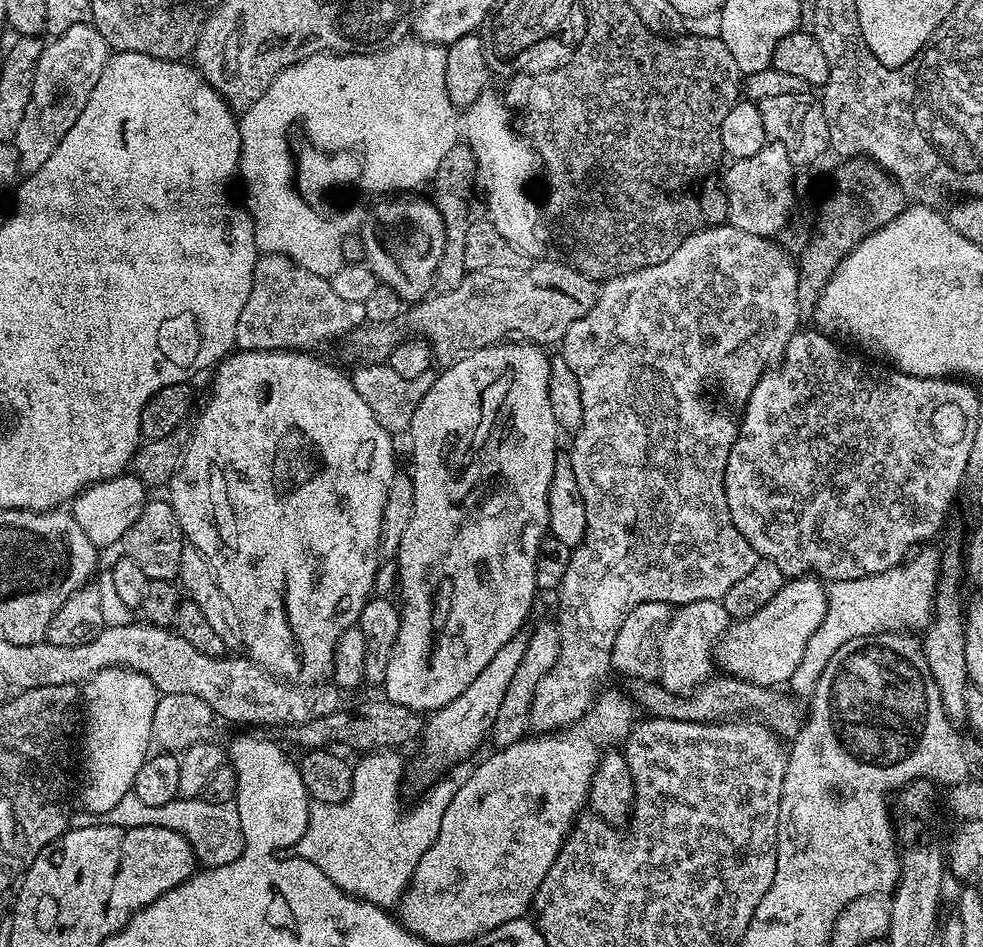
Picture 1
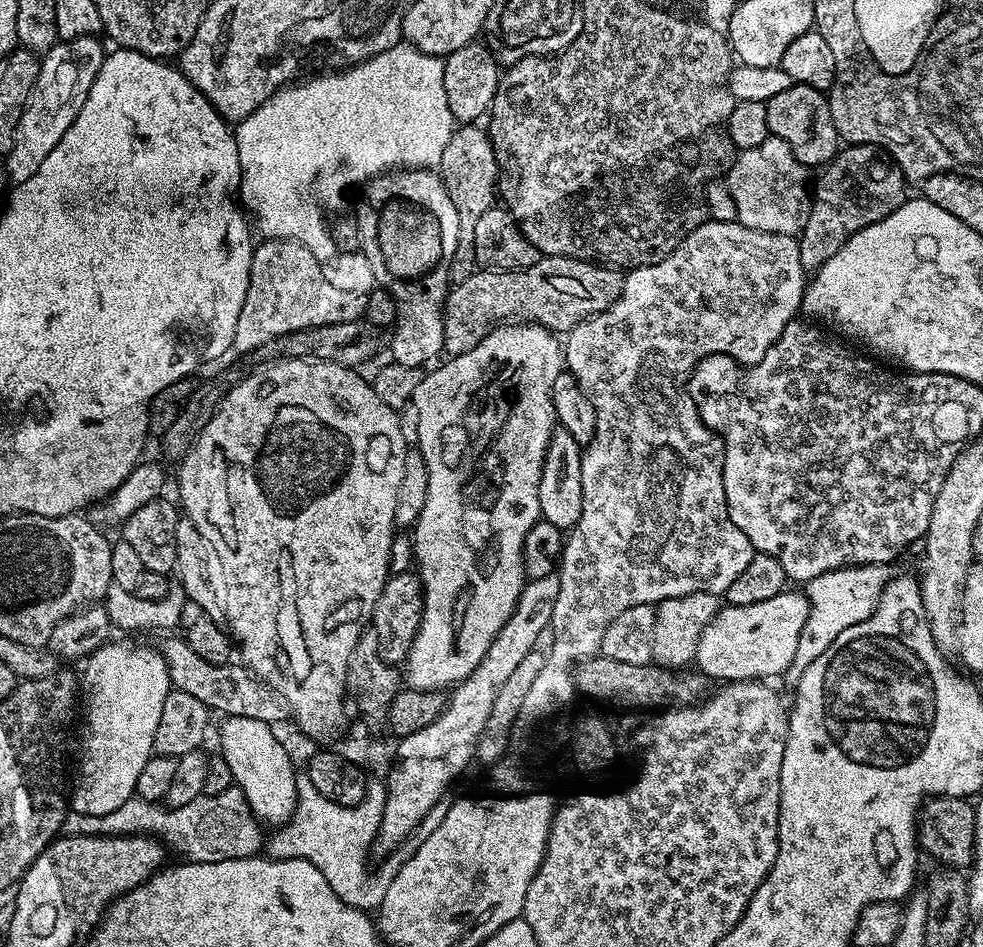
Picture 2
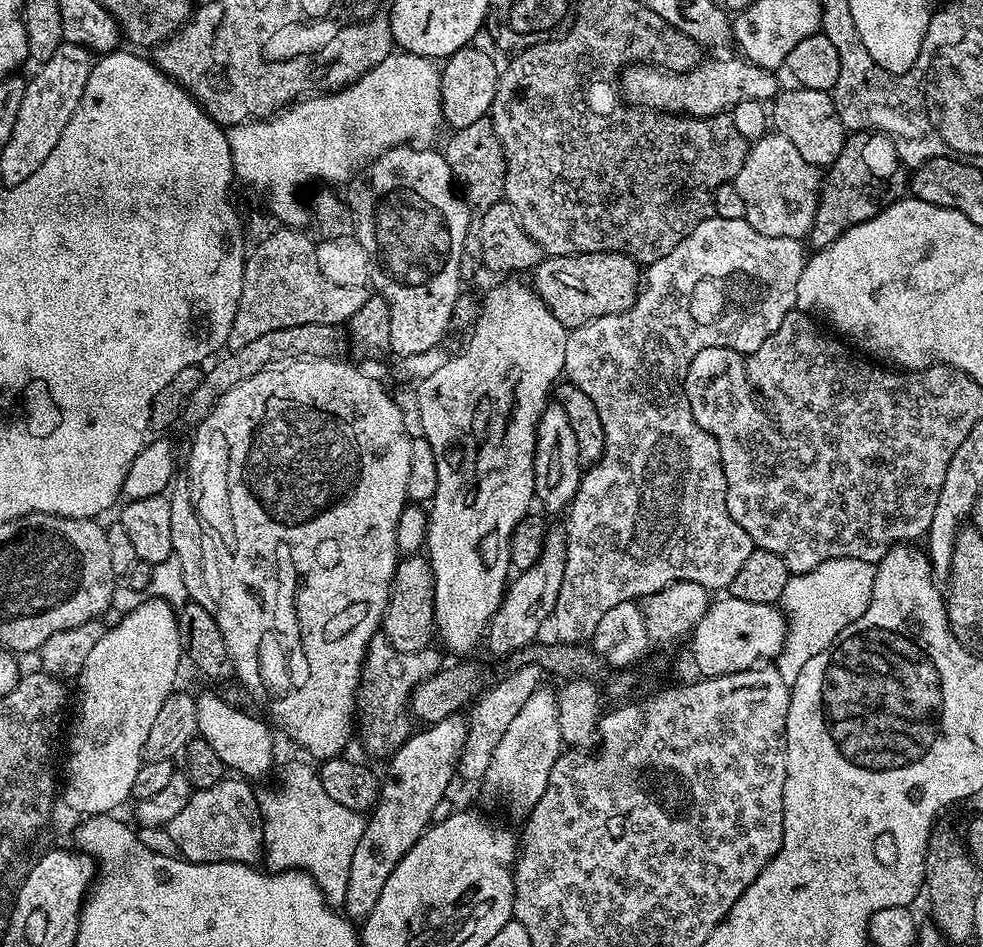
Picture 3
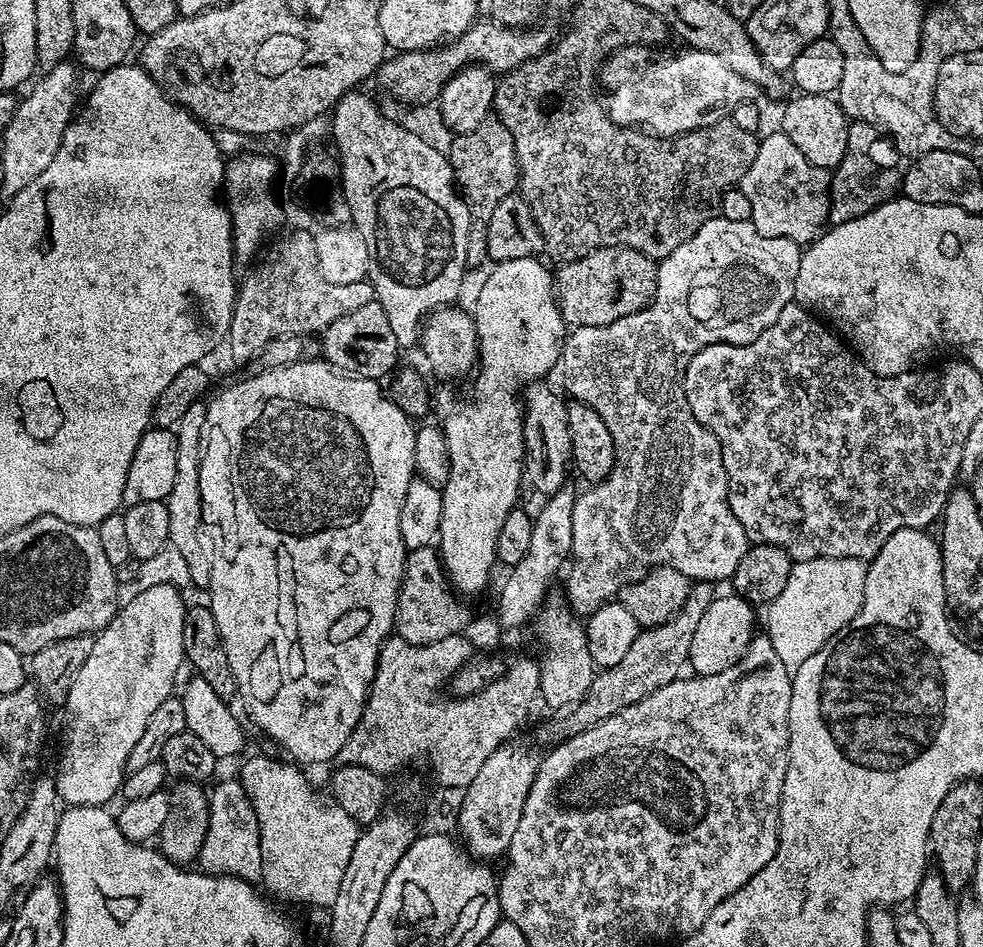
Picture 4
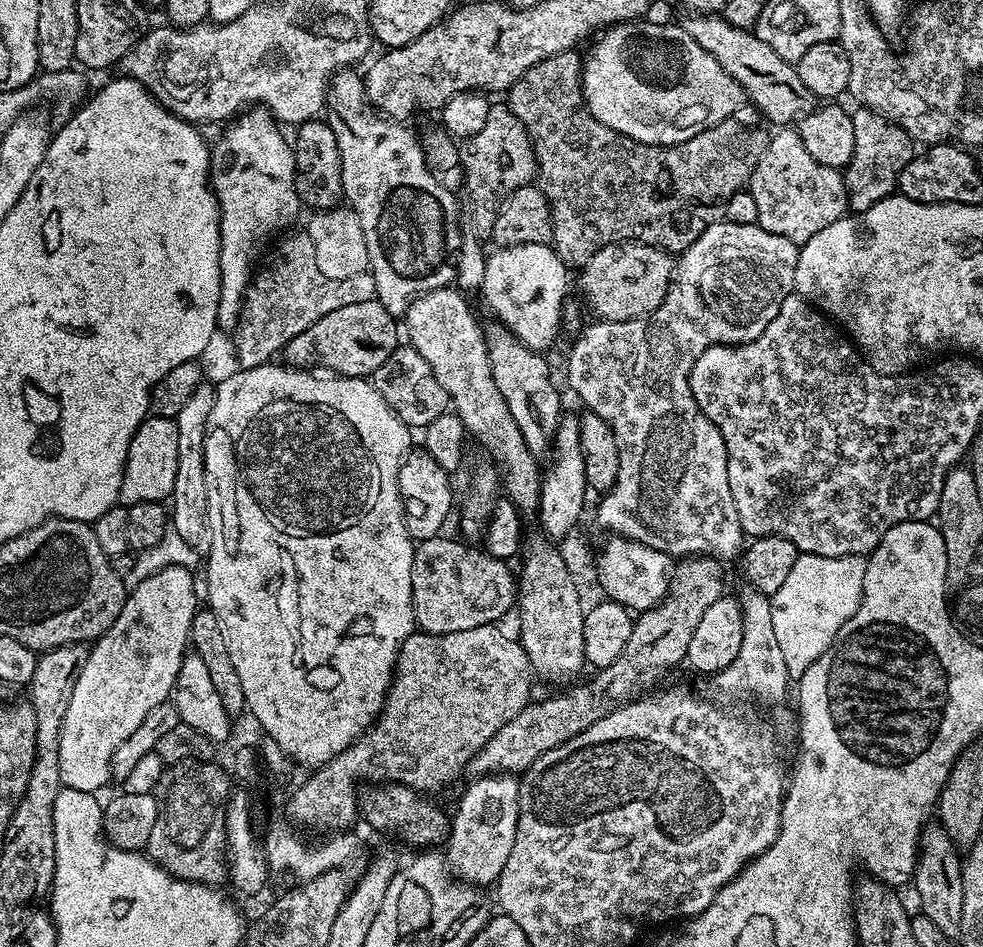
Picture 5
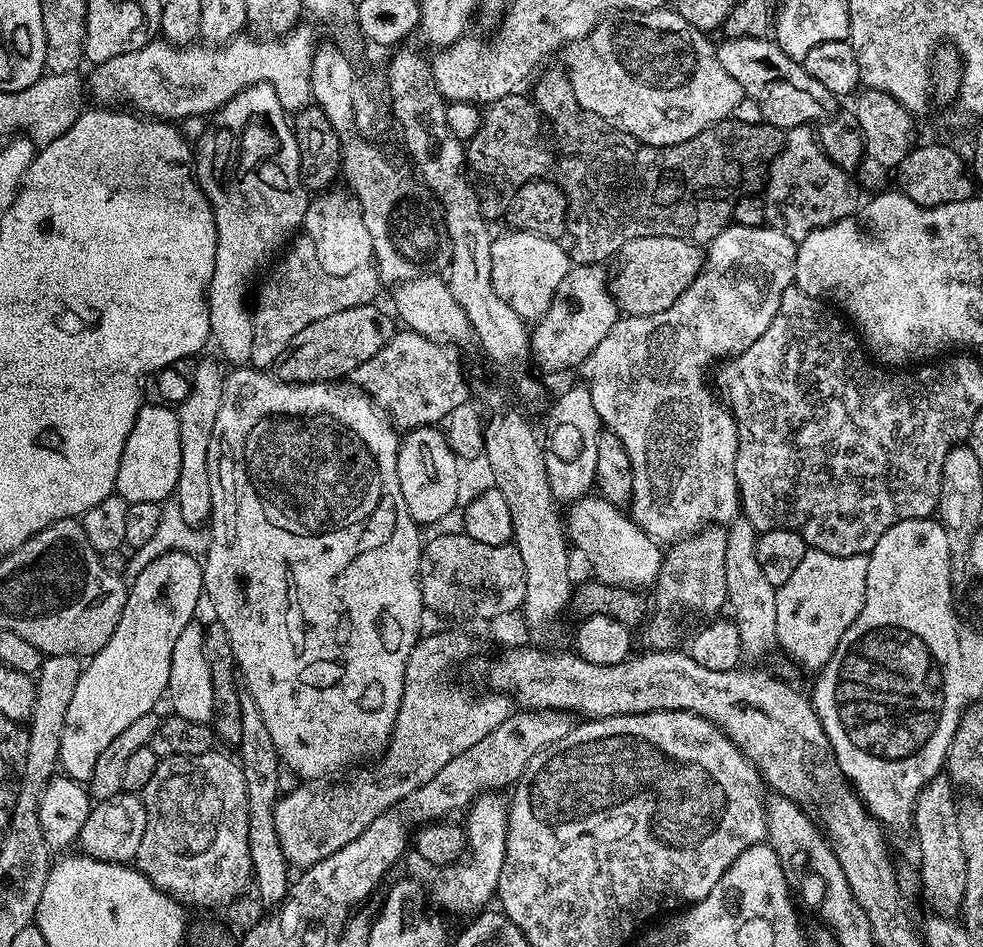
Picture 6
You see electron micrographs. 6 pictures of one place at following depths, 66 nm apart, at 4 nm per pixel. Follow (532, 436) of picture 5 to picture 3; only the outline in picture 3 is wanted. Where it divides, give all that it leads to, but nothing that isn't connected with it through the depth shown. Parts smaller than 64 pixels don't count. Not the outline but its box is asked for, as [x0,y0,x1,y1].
[534,402,582,513]

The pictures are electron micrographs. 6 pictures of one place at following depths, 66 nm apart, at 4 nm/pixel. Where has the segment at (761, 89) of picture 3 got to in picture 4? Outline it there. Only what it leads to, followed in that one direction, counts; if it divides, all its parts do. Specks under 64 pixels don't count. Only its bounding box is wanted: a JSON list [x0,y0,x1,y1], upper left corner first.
[598,44,762,136]

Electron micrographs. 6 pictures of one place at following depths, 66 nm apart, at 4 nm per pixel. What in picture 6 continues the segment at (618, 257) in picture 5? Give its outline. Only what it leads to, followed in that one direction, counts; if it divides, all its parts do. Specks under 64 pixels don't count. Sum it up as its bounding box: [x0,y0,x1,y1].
[610,236,702,316]

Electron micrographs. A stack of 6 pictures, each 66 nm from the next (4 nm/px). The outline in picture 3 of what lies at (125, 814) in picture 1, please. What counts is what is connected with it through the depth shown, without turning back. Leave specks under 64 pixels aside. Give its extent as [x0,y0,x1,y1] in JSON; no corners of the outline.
[164,776,264,865]

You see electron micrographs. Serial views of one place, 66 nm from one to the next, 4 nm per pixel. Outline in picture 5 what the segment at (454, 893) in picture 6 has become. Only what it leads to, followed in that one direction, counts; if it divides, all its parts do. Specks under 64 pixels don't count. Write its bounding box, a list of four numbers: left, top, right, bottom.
[446,774,520,886]

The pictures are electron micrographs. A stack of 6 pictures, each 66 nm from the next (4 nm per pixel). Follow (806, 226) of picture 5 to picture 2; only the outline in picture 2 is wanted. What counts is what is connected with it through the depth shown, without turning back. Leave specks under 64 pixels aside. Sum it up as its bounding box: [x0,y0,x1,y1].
[726,135,812,236]

